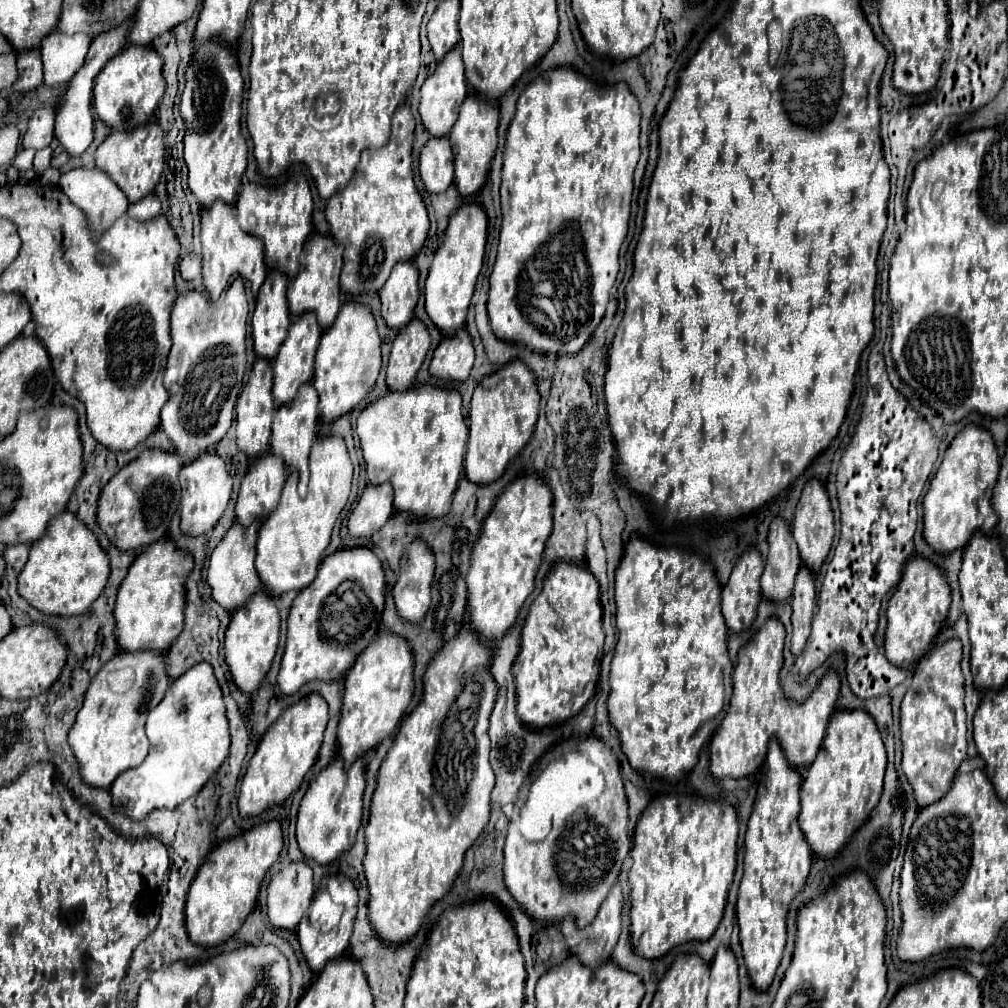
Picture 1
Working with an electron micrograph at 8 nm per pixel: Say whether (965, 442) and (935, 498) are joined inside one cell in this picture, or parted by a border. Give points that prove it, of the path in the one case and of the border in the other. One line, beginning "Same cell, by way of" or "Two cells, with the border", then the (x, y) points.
Same cell, by way of (949, 472)

